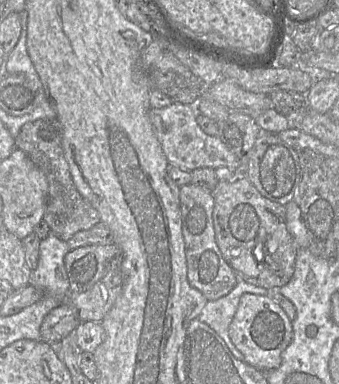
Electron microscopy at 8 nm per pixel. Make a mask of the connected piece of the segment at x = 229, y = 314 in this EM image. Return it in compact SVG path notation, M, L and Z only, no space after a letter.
M238 280L228 294L214 301L207 301L198 316L201 322L207 324L219 335L232 355L240 361L244 361L244 356L232 343L229 337L229 326L237 311L240 297L245 293L268 295L268 290L243 280Z

